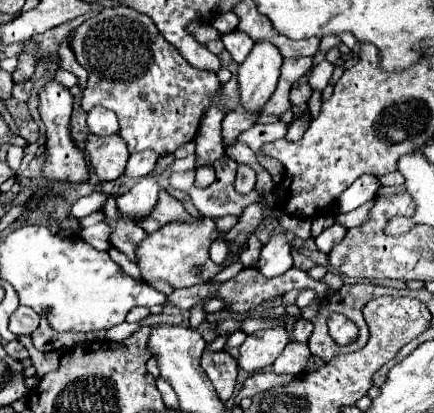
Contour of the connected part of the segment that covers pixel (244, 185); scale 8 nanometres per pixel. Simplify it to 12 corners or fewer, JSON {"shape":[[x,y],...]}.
{"shape":[[239,164],[235,190],[249,194],[255,188],[257,172]]}

